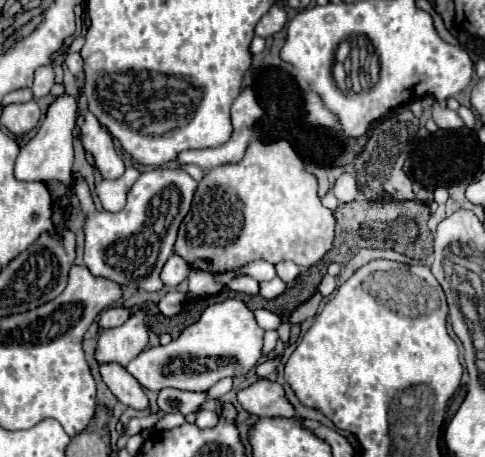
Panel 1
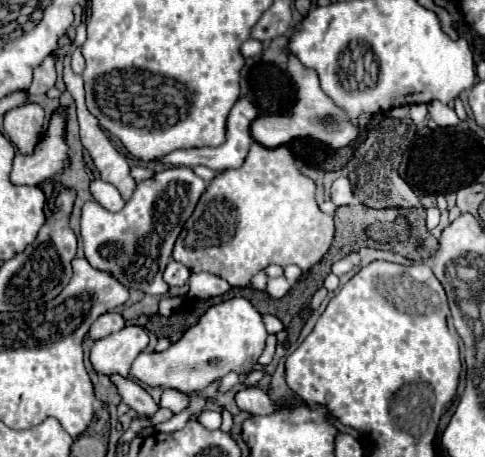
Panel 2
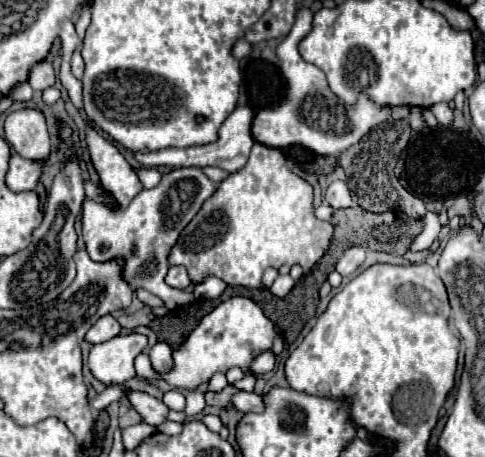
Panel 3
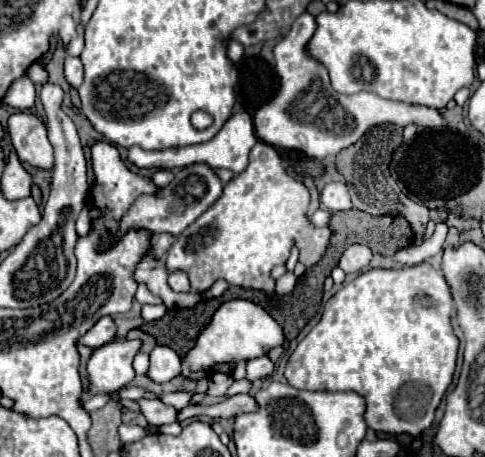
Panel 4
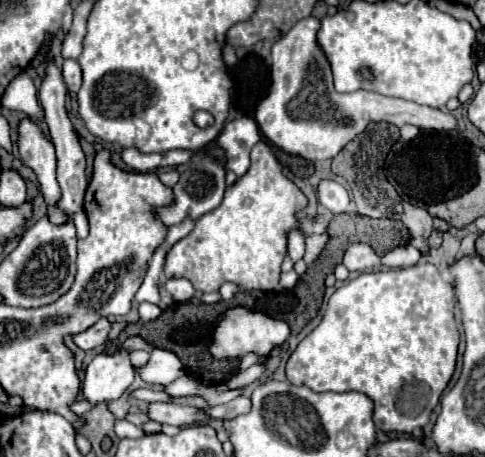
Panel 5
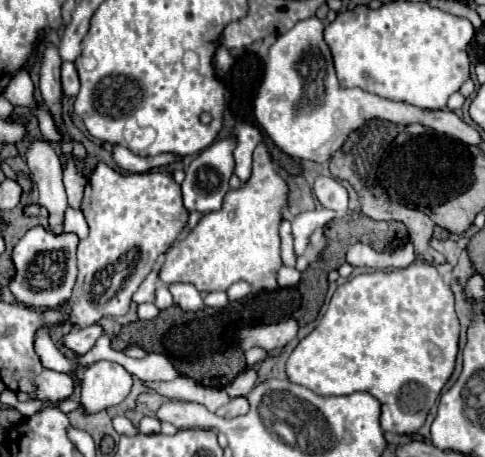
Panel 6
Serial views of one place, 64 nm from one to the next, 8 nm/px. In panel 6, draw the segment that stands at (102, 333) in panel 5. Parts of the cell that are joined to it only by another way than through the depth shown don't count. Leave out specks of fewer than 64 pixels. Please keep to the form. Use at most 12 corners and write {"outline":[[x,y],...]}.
{"outline":[[100,324],[72,330],[64,344],[76,354],[86,354],[102,336]]}

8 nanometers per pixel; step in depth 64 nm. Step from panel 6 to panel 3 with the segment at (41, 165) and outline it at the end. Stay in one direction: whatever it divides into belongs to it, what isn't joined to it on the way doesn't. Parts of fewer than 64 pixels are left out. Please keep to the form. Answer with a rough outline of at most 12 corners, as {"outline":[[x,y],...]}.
{"outline":[[38,108],[14,110],[6,140],[28,160],[48,160],[52,142]]}

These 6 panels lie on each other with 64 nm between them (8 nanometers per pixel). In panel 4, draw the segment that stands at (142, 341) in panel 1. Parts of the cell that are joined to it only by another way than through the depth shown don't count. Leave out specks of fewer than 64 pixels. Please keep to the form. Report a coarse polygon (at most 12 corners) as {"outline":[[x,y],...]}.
{"outline":[[116,338],[88,360],[92,394],[130,384],[142,340]]}

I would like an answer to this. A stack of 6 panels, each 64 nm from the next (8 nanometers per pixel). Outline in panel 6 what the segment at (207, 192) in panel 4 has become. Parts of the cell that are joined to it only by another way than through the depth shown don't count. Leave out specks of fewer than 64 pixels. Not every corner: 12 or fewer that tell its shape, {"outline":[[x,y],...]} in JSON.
{"outline":[[230,136],[202,150],[180,184],[188,212],[222,206],[234,172]]}

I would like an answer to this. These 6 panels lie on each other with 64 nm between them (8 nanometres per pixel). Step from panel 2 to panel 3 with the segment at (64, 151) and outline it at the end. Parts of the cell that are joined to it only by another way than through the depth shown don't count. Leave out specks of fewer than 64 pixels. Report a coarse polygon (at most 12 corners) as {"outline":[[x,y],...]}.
{"outline":[[9,160],[6,184],[14,192],[34,190],[46,162]]}

